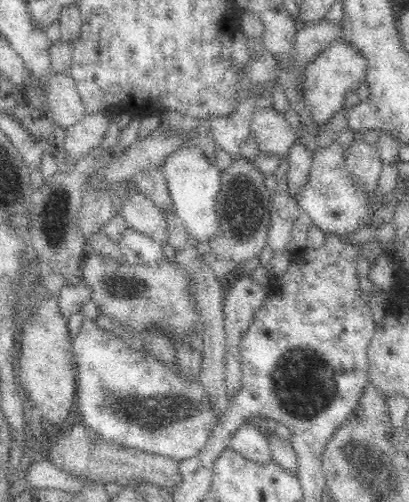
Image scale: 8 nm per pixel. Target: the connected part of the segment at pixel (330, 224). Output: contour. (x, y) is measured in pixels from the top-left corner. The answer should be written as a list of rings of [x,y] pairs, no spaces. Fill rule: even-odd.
[[[330,144],[326,149],[313,152],[313,160],[311,163],[310,175],[304,187],[296,193],[295,199],[300,211],[303,211],[312,219],[315,227],[320,228],[326,235],[327,234],[340,234],[353,233],[361,227],[365,221],[370,219],[373,210],[368,210],[368,198],[364,196],[364,190],[360,188],[357,192],[354,190],[354,182],[350,176],[346,176],[346,172],[342,170],[342,159],[344,159],[344,151],[339,144]]]

